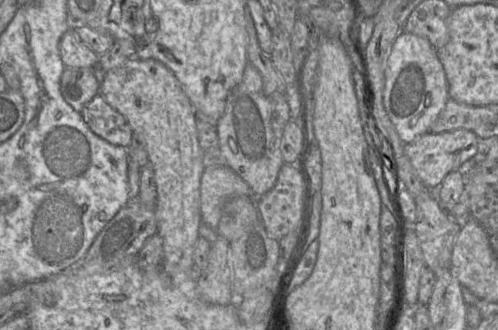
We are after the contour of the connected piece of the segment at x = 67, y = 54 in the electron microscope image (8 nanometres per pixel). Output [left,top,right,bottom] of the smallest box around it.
[59,28,99,68]

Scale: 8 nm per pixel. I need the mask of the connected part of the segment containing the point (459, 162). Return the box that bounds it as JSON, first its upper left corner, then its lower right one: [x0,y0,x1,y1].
[404,129,479,190]

